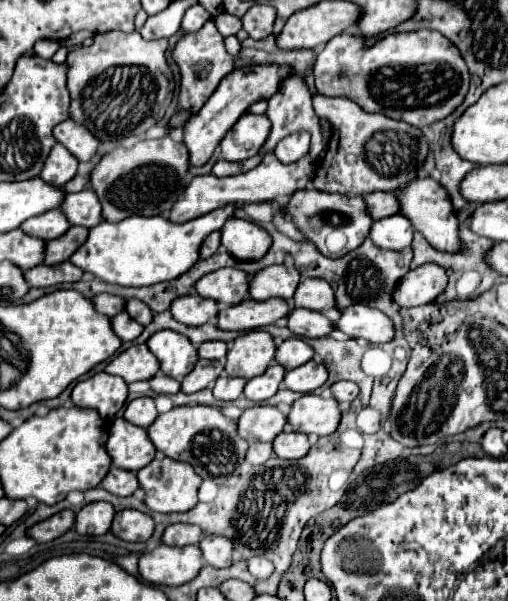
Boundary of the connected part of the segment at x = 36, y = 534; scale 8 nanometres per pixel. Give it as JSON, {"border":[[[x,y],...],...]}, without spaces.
{"border":[[[62,510],[60,514],[54,514],[54,516],[38,522],[38,524],[34,524],[32,528],[26,530],[26,534],[30,538],[34,538],[36,542],[50,542],[50,540],[62,536],[72,524],[74,524],[74,512]]]}

